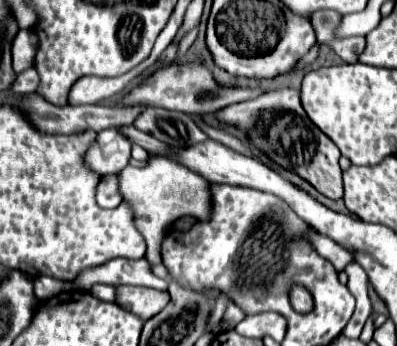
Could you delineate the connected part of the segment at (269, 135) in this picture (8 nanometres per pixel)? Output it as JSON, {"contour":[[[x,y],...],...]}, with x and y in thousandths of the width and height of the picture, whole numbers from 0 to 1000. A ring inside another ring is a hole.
{"contour":[[[715,254],[695,266],[660,272],[640,289],[584,301],[549,324],[549,341],[579,358],[605,364],[625,382],[630,405],[675,445],[690,468],[700,468],[710,486],[725,486],[746,497],[756,514],[776,520],[801,555],[811,555],[826,572],[861,572],[861,491],[851,480],[856,434],[821,387],[811,387],[771,335],[756,301],[756,272],[746,260]]]}

